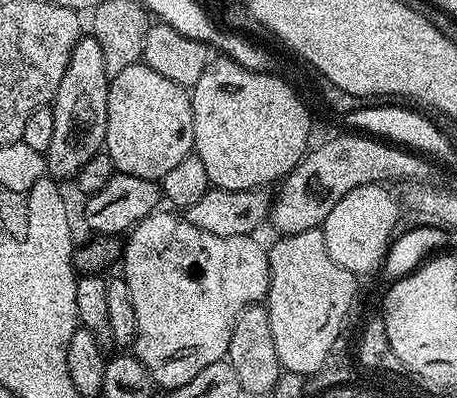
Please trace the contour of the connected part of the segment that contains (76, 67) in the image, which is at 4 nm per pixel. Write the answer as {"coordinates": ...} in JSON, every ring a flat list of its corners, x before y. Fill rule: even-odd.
{"coordinates":[[83,35,72,51,72,59,68,61,64,79,60,79,60,87,52,102,54,133,52,144,44,155,51,177,77,178,84,163,103,152,108,127,109,90,110,77,104,67,104,51,100,51,100,43,93,35]]}

